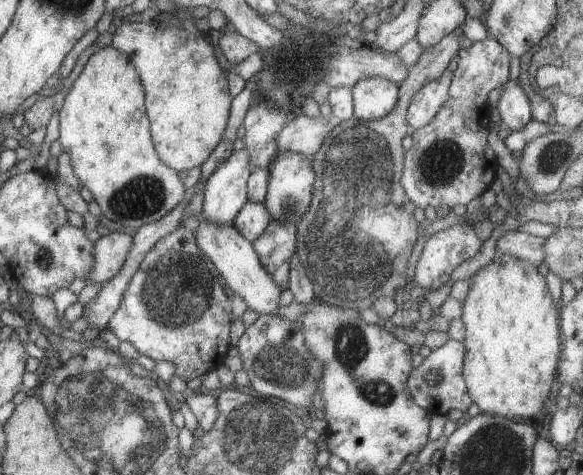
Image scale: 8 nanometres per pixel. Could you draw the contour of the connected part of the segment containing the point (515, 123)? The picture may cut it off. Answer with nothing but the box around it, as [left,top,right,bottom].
[497,79,532,131]

